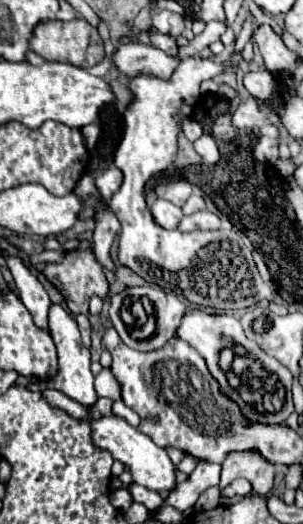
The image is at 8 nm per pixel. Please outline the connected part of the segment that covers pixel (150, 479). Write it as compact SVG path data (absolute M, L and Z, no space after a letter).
M100 397L94 407L88 407L88 413L90 413L88 421L92 425L94 445L110 451L116 461L124 463L124 467L132 473L134 483L138 483L146 489L158 491L158 493L174 491L174 487L176 487L176 465L170 461L168 453L162 447L158 447L148 435L144 435L136 427L128 425L124 419L112 415L110 407L112 407L112 399L104 399L104 397Z

